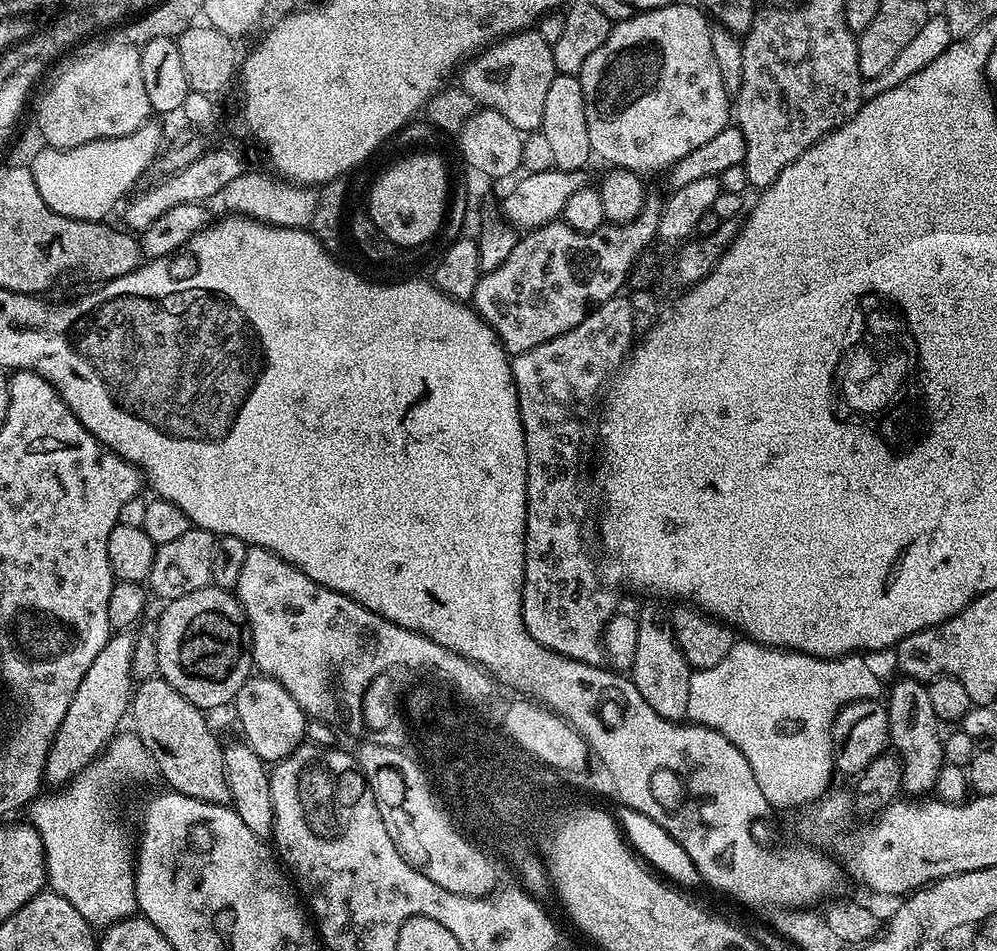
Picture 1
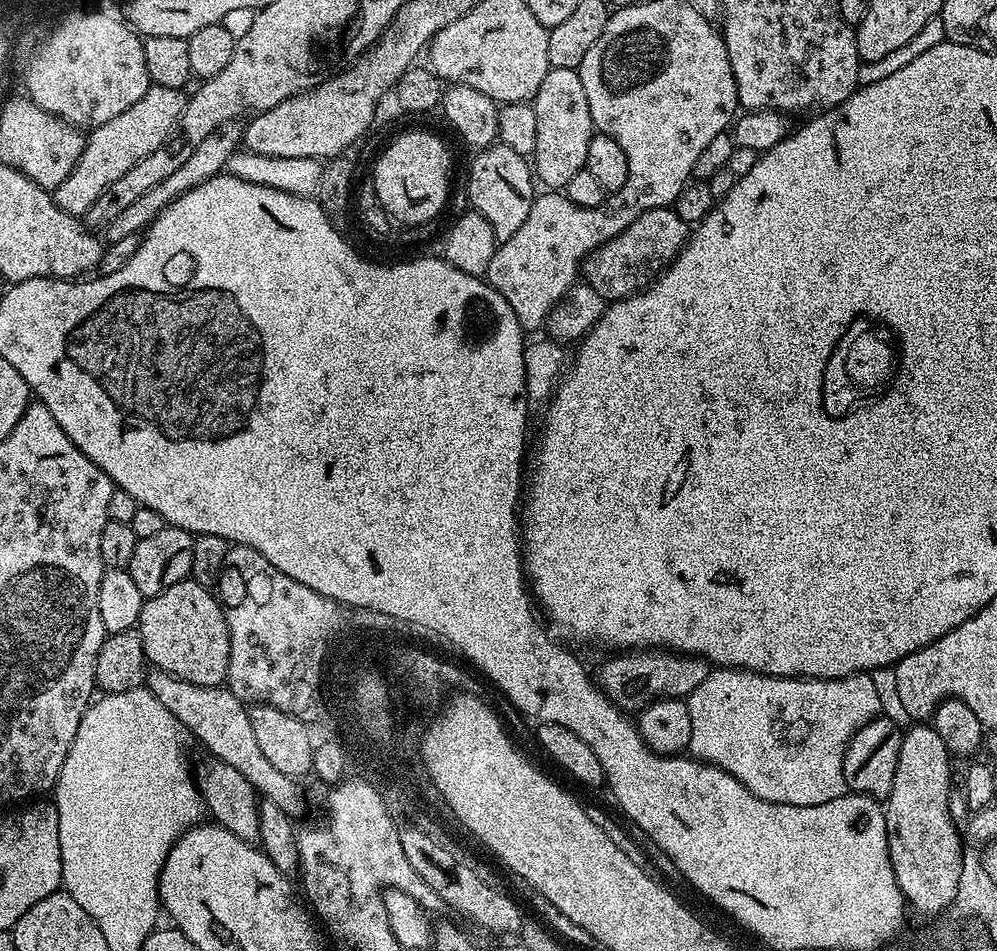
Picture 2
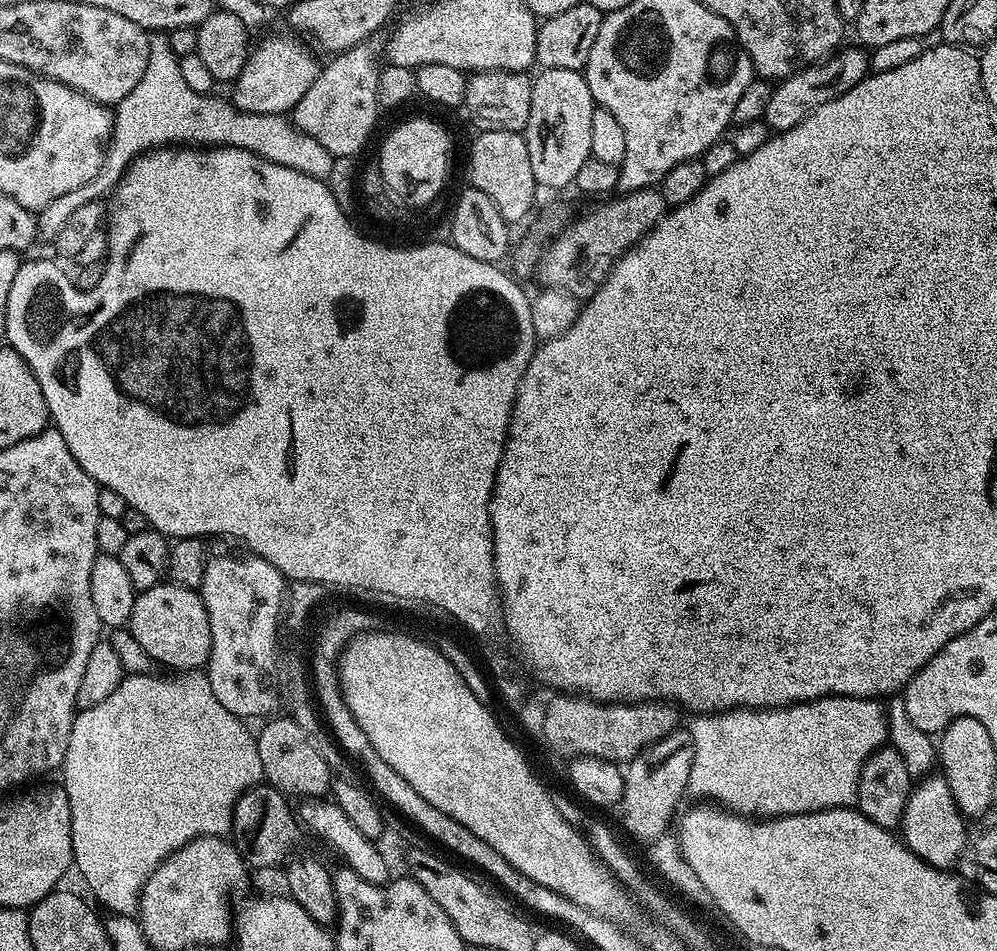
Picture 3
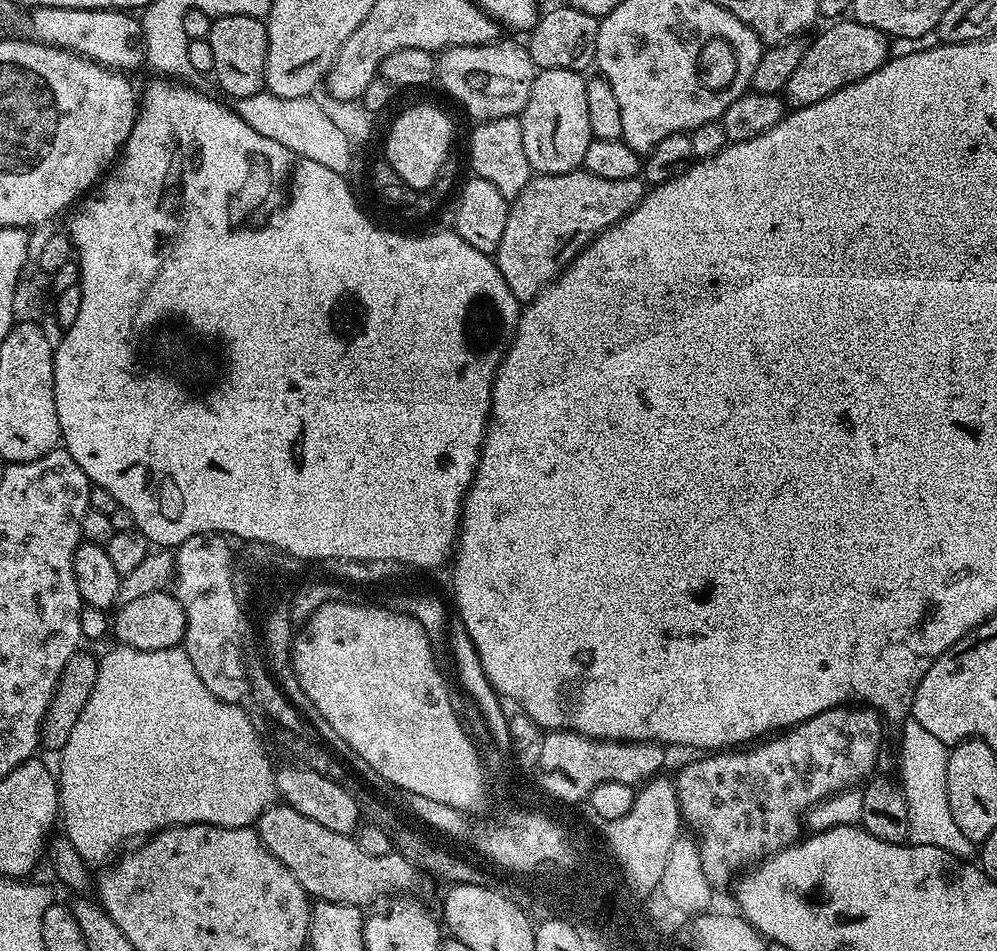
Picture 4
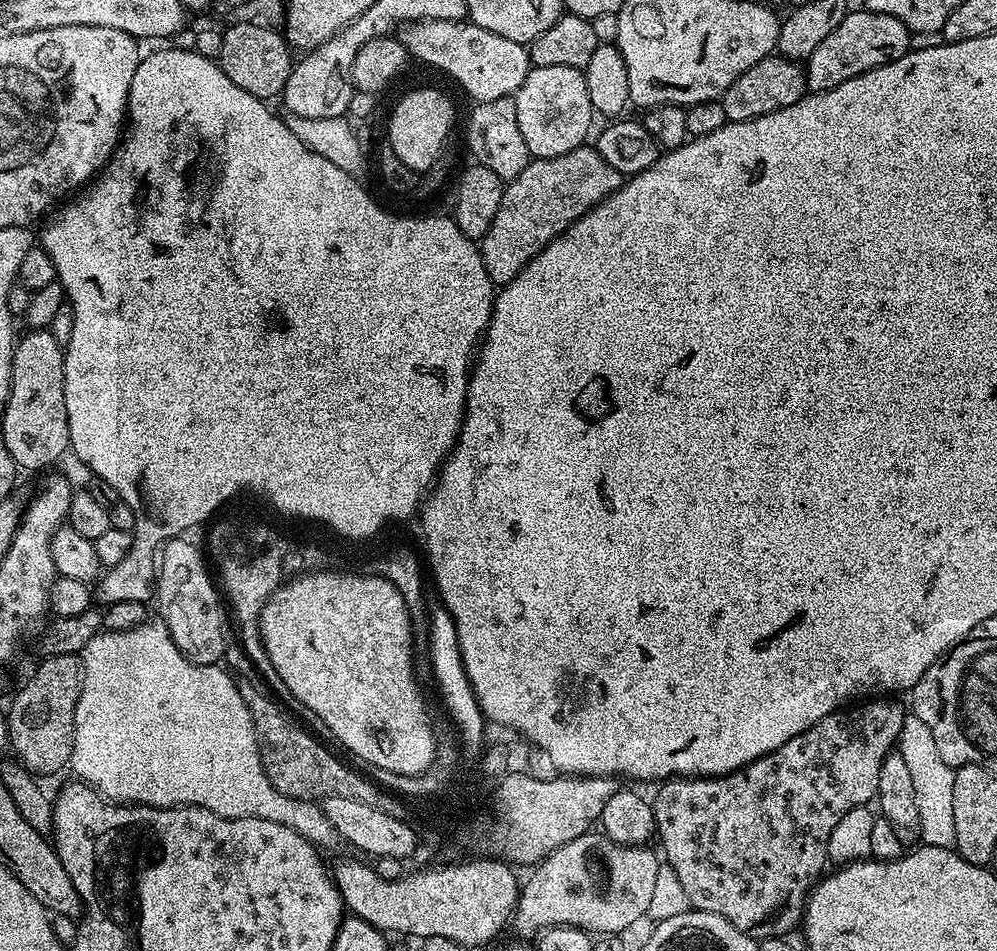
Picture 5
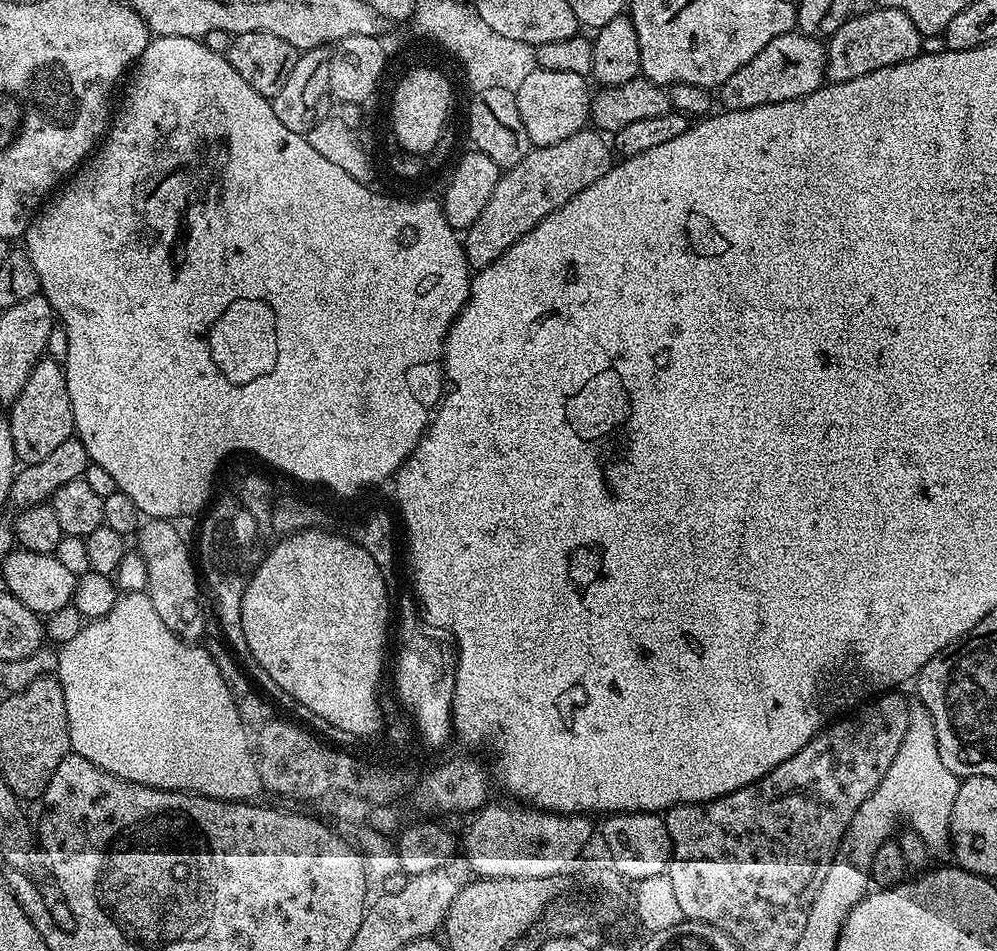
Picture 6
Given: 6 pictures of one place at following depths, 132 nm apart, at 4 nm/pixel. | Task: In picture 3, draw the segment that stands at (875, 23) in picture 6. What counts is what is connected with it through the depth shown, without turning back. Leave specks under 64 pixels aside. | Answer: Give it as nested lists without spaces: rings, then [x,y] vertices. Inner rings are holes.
[[[841,47],[833,52],[827,60],[810,64],[807,68],[799,68],[793,76],[779,81],[772,89],[770,102],[764,111],[763,121],[769,133],[785,132],[798,126],[798,122],[802,122],[811,112],[818,110],[818,106],[822,106],[826,102],[846,94],[846,90],[858,86],[858,82],[862,82],[865,76],[869,75],[870,56],[863,47],[855,47]]]

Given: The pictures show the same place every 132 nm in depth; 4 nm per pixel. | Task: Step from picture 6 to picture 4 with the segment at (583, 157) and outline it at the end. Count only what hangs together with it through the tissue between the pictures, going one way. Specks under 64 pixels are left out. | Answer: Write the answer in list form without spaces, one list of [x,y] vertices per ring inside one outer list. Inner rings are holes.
[[[583,170],[567,172],[566,174],[554,174],[553,176],[533,175],[532,181],[525,186],[522,194],[518,194],[516,199],[508,205],[508,217],[506,218],[506,227],[502,230],[502,242],[498,242],[498,250],[494,253],[494,259],[498,270],[502,274],[502,278],[506,278],[506,286],[510,286],[510,294],[514,294],[514,298],[521,302],[531,302],[534,297],[543,290],[551,280],[556,279],[557,275],[564,271],[583,248],[588,247],[592,243],[594,237],[600,235],[601,232],[616,224],[626,214],[630,214],[639,206],[646,191],[646,184],[640,176],[634,178],[621,178],[619,182],[614,182],[614,178],[598,178],[598,174],[590,174]]]

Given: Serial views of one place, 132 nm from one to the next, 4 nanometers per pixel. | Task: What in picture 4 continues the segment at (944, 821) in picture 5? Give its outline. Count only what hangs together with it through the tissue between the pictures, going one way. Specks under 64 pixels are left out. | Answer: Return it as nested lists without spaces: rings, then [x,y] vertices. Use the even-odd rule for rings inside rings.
[[[908,718],[898,733],[900,739],[900,776],[898,782],[904,790],[908,807],[907,843],[918,846],[938,846],[952,856],[971,857],[974,852],[974,841],[966,838],[958,830],[950,814],[950,798],[946,798],[946,762],[949,745],[938,742],[930,730],[926,730],[916,720]]]

